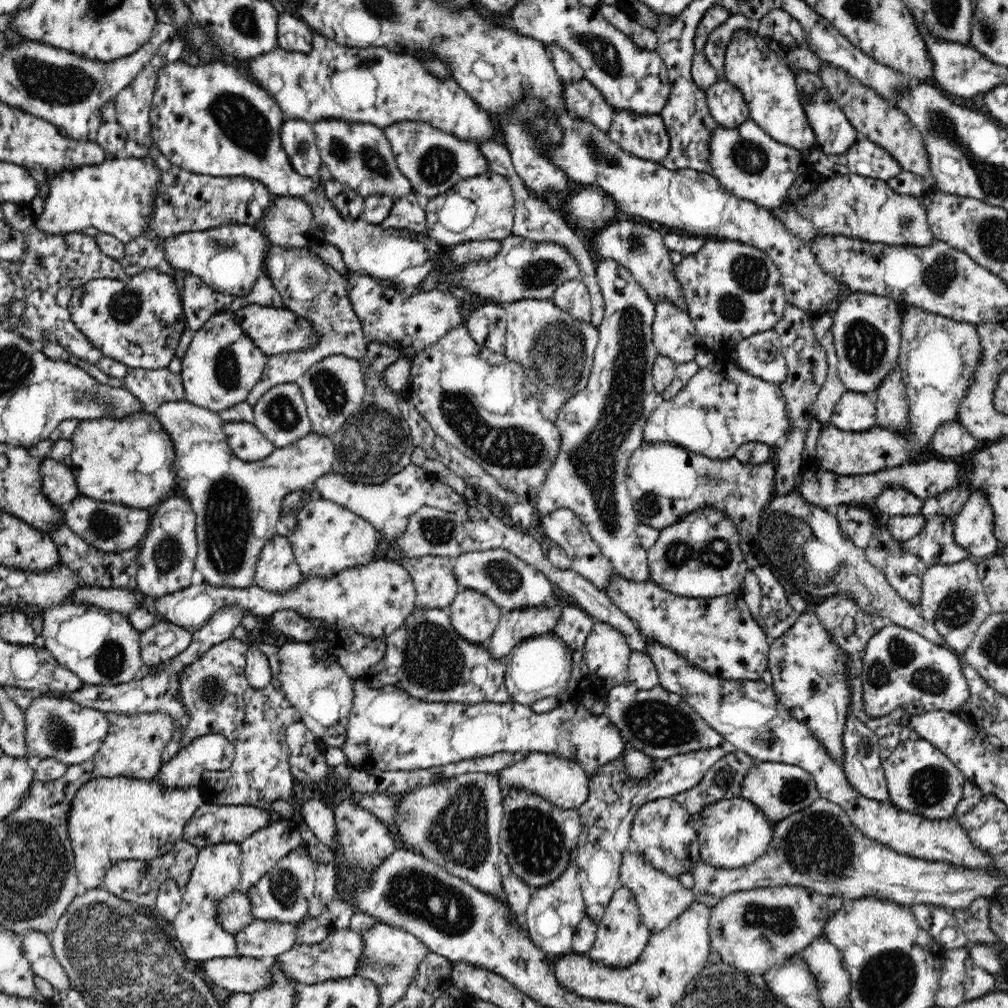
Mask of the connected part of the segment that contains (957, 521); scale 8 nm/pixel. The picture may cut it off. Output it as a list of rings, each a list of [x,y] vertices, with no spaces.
[[[982,491],[973,492],[954,518],[954,541],[968,551],[968,559],[992,557],[1000,544],[992,534],[994,516]]]

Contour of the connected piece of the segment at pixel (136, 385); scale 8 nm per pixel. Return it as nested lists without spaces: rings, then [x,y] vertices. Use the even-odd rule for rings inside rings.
[[[167,368],[155,370],[129,369],[122,378],[121,387],[131,392],[131,394],[133,394],[133,396],[145,407],[145,410],[152,414],[166,402],[185,401],[181,374],[172,373]]]

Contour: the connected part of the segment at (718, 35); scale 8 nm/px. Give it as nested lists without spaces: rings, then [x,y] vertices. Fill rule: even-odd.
[[[729,15],[728,20],[722,25],[719,25],[706,40],[702,52],[706,55],[706,59],[716,69],[718,76],[721,79],[722,64],[724,64],[724,50],[728,46],[728,41],[737,31],[750,31],[757,33],[758,22],[747,19],[742,15]]]

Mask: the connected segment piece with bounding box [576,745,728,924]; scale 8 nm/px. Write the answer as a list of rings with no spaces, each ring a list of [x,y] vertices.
[[[721,745],[704,748],[686,754],[653,759],[652,770],[646,778],[634,780],[627,773],[623,760],[616,758],[608,764],[598,766],[589,776],[586,802],[577,808],[581,818],[582,832],[577,846],[578,881],[583,895],[585,915],[593,924],[599,924],[613,893],[620,887],[619,871],[622,856],[627,851],[631,839],[631,824],[634,814],[642,804],[654,799],[670,799],[678,792],[696,786],[708,769],[728,753]]]

